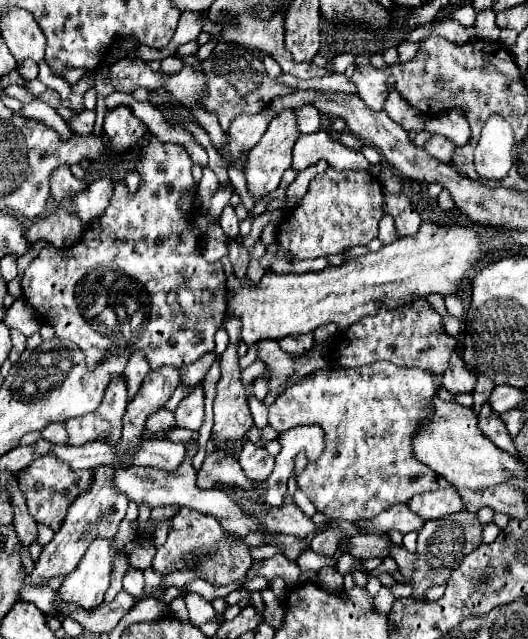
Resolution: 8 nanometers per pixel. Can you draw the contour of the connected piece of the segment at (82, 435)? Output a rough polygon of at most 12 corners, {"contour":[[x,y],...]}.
{"contour":[[113,377],[96,411],[68,419],[68,445],[108,437],[114,447],[128,393]]}

